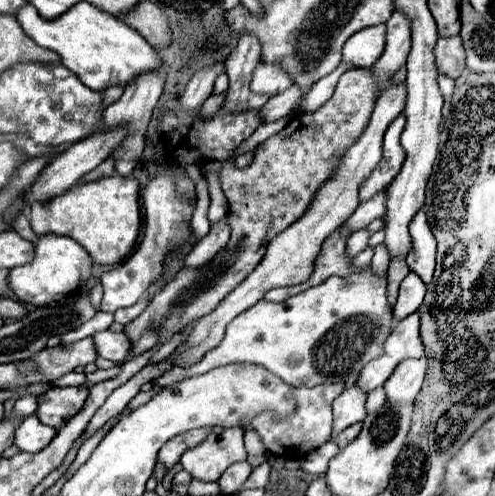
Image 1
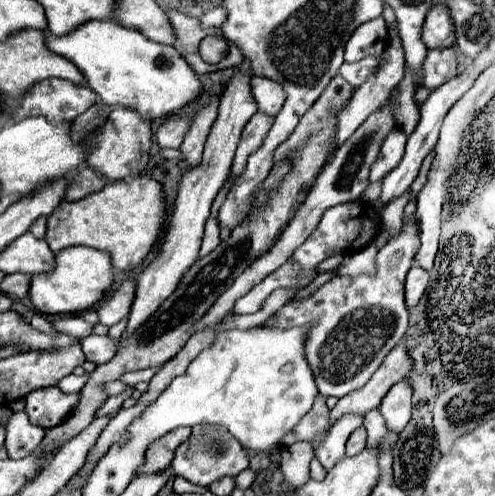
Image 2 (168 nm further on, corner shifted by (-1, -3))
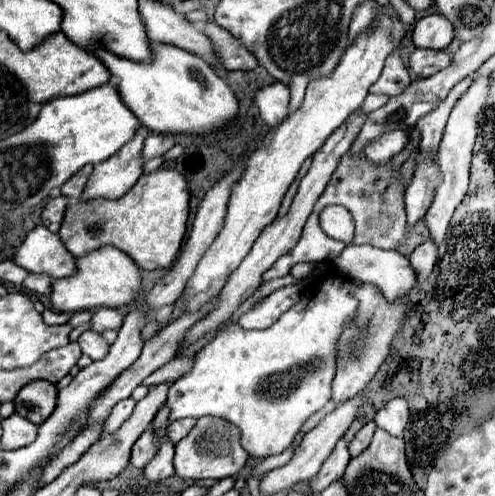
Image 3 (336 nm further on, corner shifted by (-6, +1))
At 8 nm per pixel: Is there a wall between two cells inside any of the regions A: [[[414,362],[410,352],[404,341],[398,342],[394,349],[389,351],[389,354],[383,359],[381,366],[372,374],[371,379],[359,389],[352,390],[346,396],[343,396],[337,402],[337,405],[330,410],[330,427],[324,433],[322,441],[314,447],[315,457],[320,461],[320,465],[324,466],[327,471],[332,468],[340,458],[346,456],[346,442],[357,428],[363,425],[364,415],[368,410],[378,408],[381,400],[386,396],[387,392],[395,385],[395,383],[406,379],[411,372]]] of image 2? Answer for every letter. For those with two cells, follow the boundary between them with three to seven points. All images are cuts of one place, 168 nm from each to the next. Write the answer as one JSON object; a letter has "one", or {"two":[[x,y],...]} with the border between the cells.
{"A":{"two":[[363,415],[348,412],[330,423]]}}

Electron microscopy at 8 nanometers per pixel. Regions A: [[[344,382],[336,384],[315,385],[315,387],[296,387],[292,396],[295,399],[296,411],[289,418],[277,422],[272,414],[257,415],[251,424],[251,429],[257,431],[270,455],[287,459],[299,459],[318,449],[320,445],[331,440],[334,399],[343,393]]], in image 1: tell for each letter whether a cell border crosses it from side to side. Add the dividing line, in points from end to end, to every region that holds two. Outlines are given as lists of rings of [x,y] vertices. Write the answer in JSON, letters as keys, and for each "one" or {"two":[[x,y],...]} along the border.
{"A":"one"}

